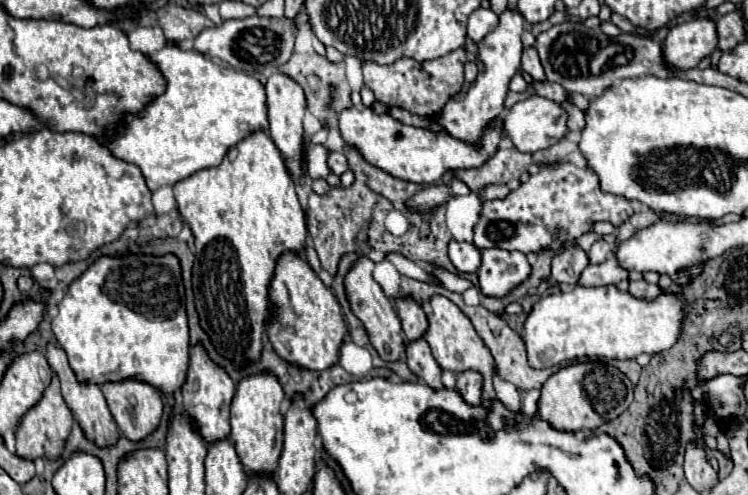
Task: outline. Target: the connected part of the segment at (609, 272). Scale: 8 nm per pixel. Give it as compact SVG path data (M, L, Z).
M614 252L602 264L588 264L580 274L580 286L610 286L618 284L622 278L628 278L628 272L618 266Z

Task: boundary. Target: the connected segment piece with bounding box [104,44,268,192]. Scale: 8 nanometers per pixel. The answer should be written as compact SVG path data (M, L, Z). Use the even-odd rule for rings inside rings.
M174 44L164 46L150 60L166 76L166 92L154 98L144 112L126 114L122 118L124 126L104 144L116 158L136 164L152 192L162 186L174 186L198 170L218 166L228 148L248 134L268 130L266 90L256 76L222 66L196 50L184 52Z

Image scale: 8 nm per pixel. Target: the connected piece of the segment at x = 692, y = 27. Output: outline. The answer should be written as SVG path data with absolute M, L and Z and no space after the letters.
M696 18L674 26L664 40L666 62L674 70L696 68L700 60L718 48L716 22L712 18Z

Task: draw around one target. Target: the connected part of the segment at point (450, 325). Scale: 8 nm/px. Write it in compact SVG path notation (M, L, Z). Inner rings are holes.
M436 294L436 296L432 296L430 306L432 306L432 316L428 318L430 328L428 328L424 338L430 344L432 356L436 358L436 362L440 364L442 370L452 370L452 372L476 370L476 372L480 372L484 378L484 382L482 382L482 404L484 404L484 408L492 408L492 402L496 400L496 390L492 386L492 378L496 374L496 362L494 362L490 350L484 346L484 342L476 334L472 322L468 322L468 318L464 318L462 310L454 302Z

